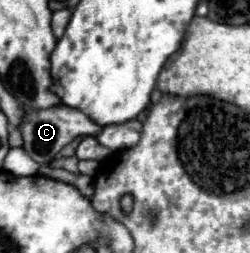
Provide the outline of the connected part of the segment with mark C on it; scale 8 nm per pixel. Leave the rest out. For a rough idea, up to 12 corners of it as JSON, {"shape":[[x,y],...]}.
{"shape":[[70,106],[26,110],[24,150],[50,164],[76,136],[102,126]]}

